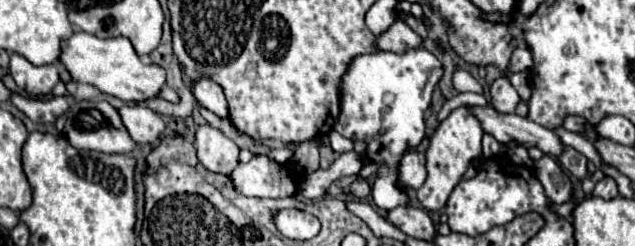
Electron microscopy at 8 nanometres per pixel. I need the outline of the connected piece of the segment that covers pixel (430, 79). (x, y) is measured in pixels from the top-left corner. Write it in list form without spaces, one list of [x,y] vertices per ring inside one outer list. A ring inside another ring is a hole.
[[[425,48],[397,52],[371,52],[353,58],[341,78],[341,114],[335,130],[349,138],[367,144],[365,158],[377,164],[373,202],[379,208],[407,206],[409,196],[399,184],[399,162],[409,148],[415,148],[425,136],[423,114],[431,104],[431,94],[443,76],[441,62]]]

